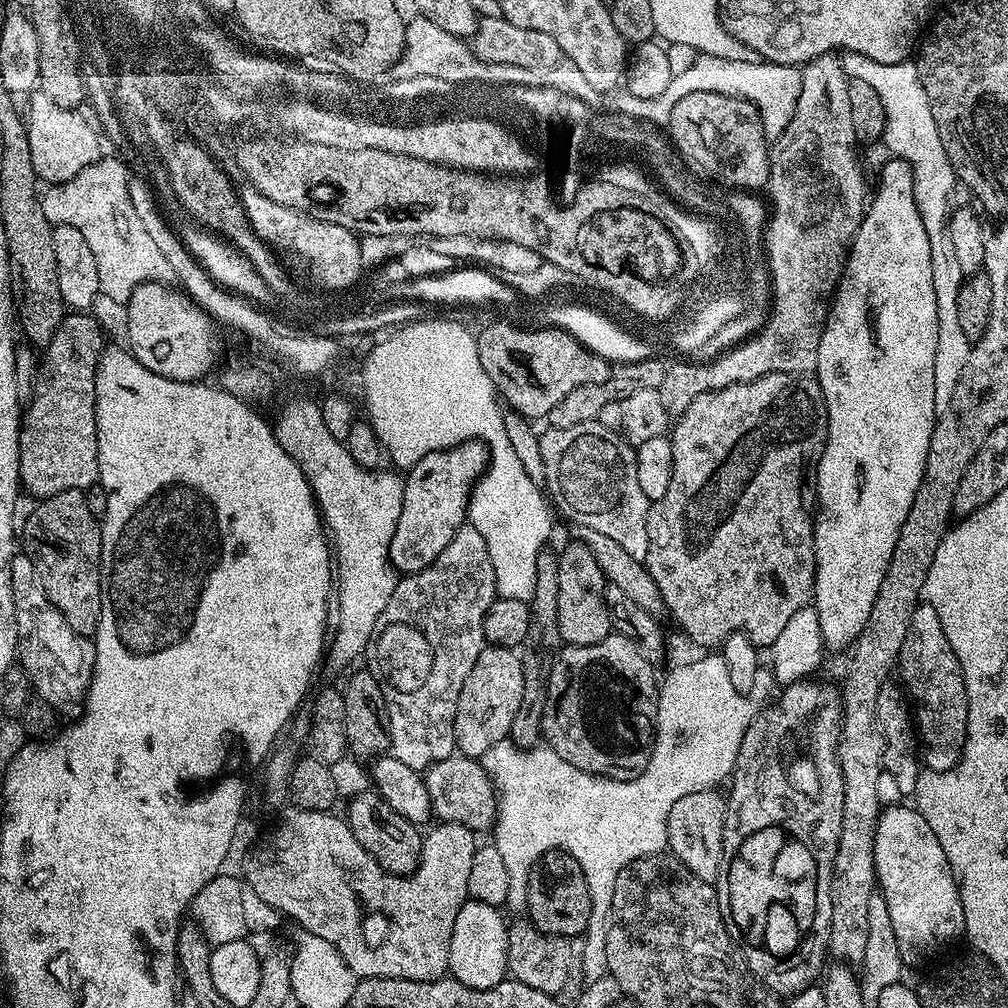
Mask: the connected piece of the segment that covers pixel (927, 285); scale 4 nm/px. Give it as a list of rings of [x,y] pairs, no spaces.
[[[888,158],[880,168],[880,185],[876,188],[876,197],[871,197],[860,221],[860,229],[852,239],[852,247],[848,250],[846,274],[840,277],[832,297],[827,320],[824,321],[824,333],[818,342],[814,379],[819,384],[826,410],[828,411],[828,441],[824,444],[824,453],[818,462],[816,471],[815,499],[818,501],[818,515],[814,520],[816,529],[816,590],[814,607],[818,614],[818,622],[822,625],[822,638],[825,649],[844,648],[855,644],[858,634],[866,626],[866,618],[870,618],[870,610],[874,606],[874,598],[878,598],[878,590],[882,586],[882,578],[886,566],[890,566],[890,558],[894,554],[894,546],[898,542],[898,534],[906,522],[906,514],[910,514],[910,506],[914,506],[914,494],[918,494],[918,486],[924,481],[926,470],[926,454],[930,450],[930,438],[938,419],[936,408],[936,392],[938,386],[934,382],[934,350],[938,350],[938,302],[934,298],[934,274],[930,270],[930,238],[926,238],[926,226],[922,226],[922,218],[918,214],[918,206],[914,202],[914,174],[910,162]]]

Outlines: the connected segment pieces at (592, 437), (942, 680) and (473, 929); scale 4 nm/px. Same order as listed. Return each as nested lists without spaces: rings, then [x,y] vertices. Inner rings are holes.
[[[592,418],[578,426],[545,429],[539,437],[542,466],[546,466],[543,483],[551,503],[555,507],[557,504],[570,519],[577,520],[580,528],[607,534],[630,558],[643,562],[648,553],[646,522],[650,502],[638,487],[635,447]]]
[[[923,602],[917,604],[906,630],[906,642],[902,642],[899,672],[899,683],[905,693],[915,701],[914,724],[923,744],[923,767],[934,772],[945,772],[954,768],[964,749],[968,729],[966,682],[962,678],[962,666],[954,650],[950,650],[946,630],[942,630],[942,622],[934,606]]]
[[[469,899],[454,918],[454,934],[450,934],[450,958],[448,972],[451,979],[471,988],[498,986],[509,975],[508,970],[508,925],[500,908],[486,902]]]

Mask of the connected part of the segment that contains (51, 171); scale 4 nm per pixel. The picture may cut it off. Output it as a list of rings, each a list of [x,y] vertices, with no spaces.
[[[39,90],[33,91],[27,100],[26,123],[30,142],[30,158],[34,158],[34,170],[45,185],[51,186],[66,182],[95,160],[101,159],[101,133],[94,127],[93,121],[91,119],[88,121],[80,110],[75,107],[58,106],[58,102],[50,98],[50,94]]]

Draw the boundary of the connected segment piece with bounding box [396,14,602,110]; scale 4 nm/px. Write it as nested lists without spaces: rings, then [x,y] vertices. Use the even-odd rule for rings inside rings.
[[[419,14],[413,17],[405,25],[406,60],[396,70],[400,76],[416,74],[418,78],[440,78],[454,83],[479,81],[482,84],[525,84],[528,87],[544,87],[551,89],[553,93],[567,92],[592,110],[596,110],[602,100],[602,93],[590,86],[589,80],[578,70],[578,66],[568,59],[560,59],[549,69],[527,69],[523,66],[480,61],[461,37],[442,30],[442,26],[430,22],[430,18]]]

